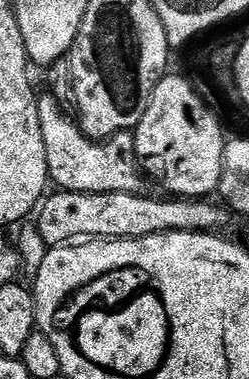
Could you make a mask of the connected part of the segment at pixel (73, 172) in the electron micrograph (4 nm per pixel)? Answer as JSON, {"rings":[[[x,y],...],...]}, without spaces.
{"rings":[[[52,95],[38,100],[39,127],[43,127],[43,147],[47,147],[47,167],[49,180],[58,190],[66,193],[141,193],[143,174],[137,164],[137,152],[133,142],[133,133],[116,133],[108,141],[92,141],[84,133],[76,120],[68,121],[66,114]]]}

